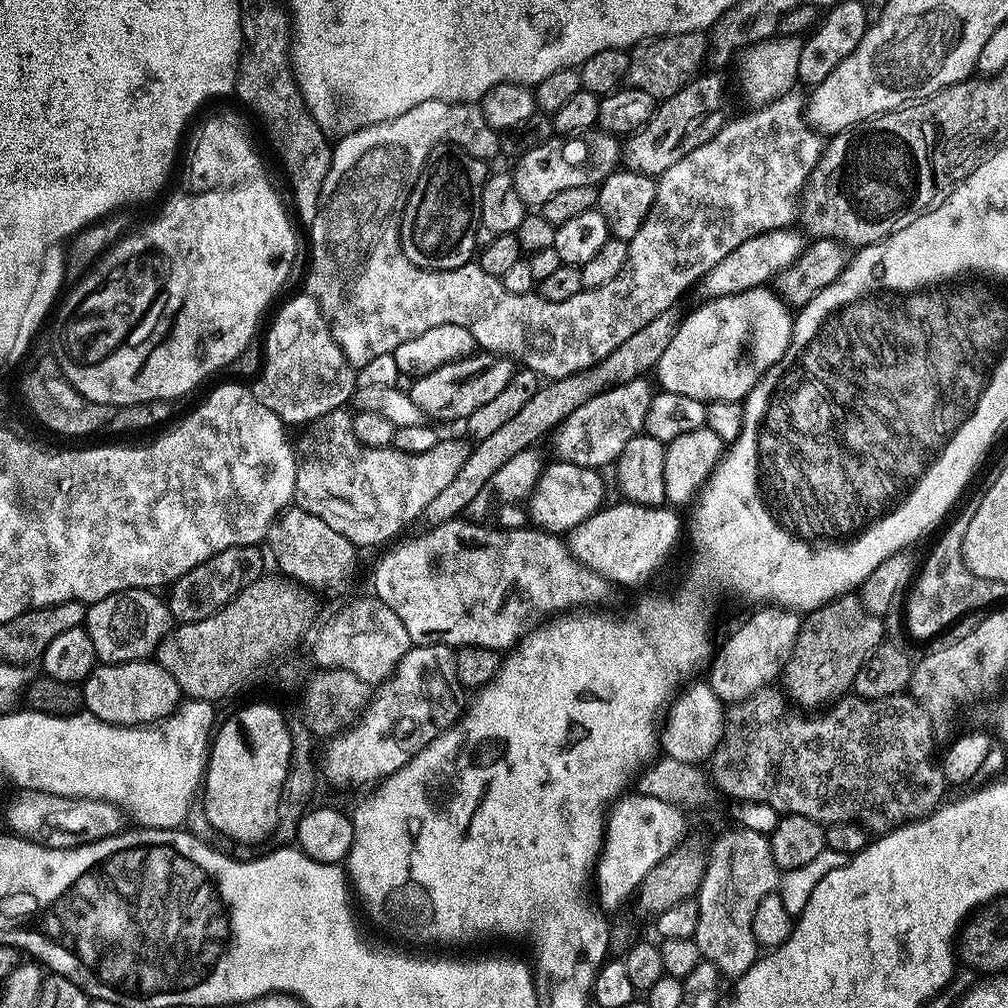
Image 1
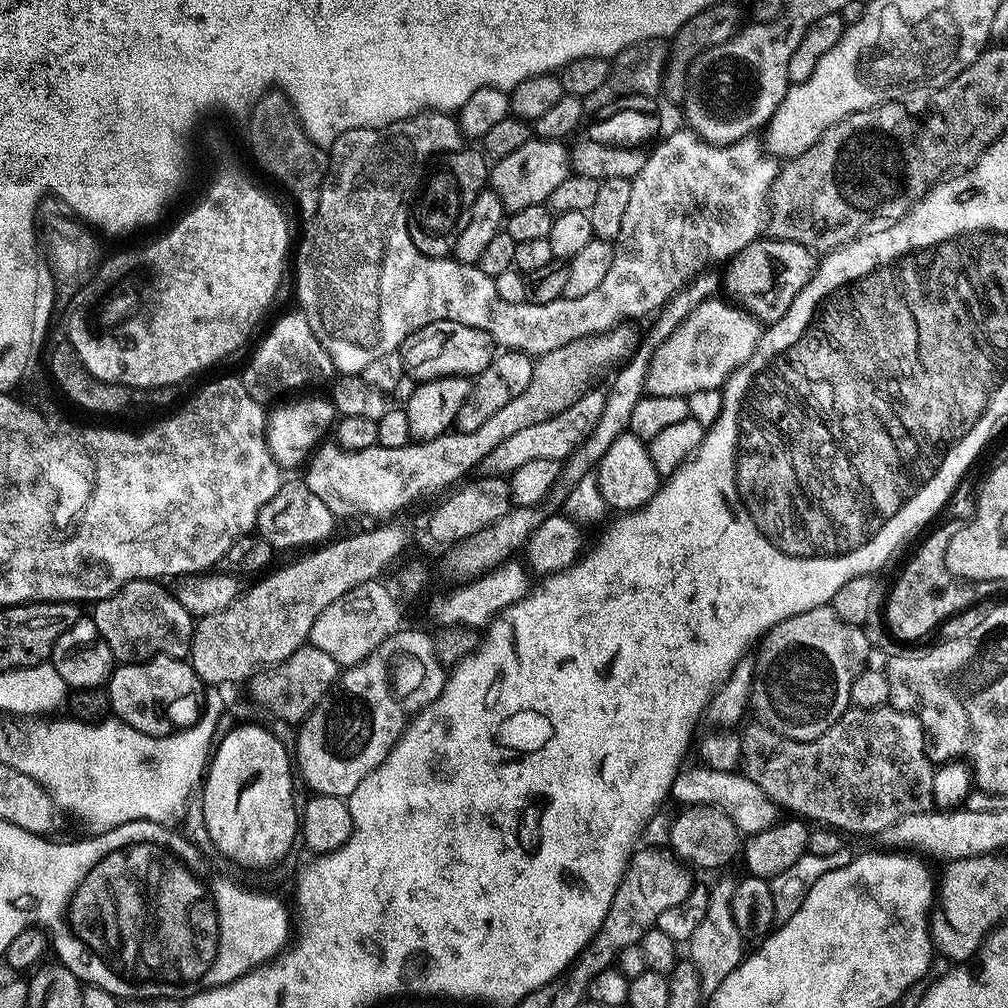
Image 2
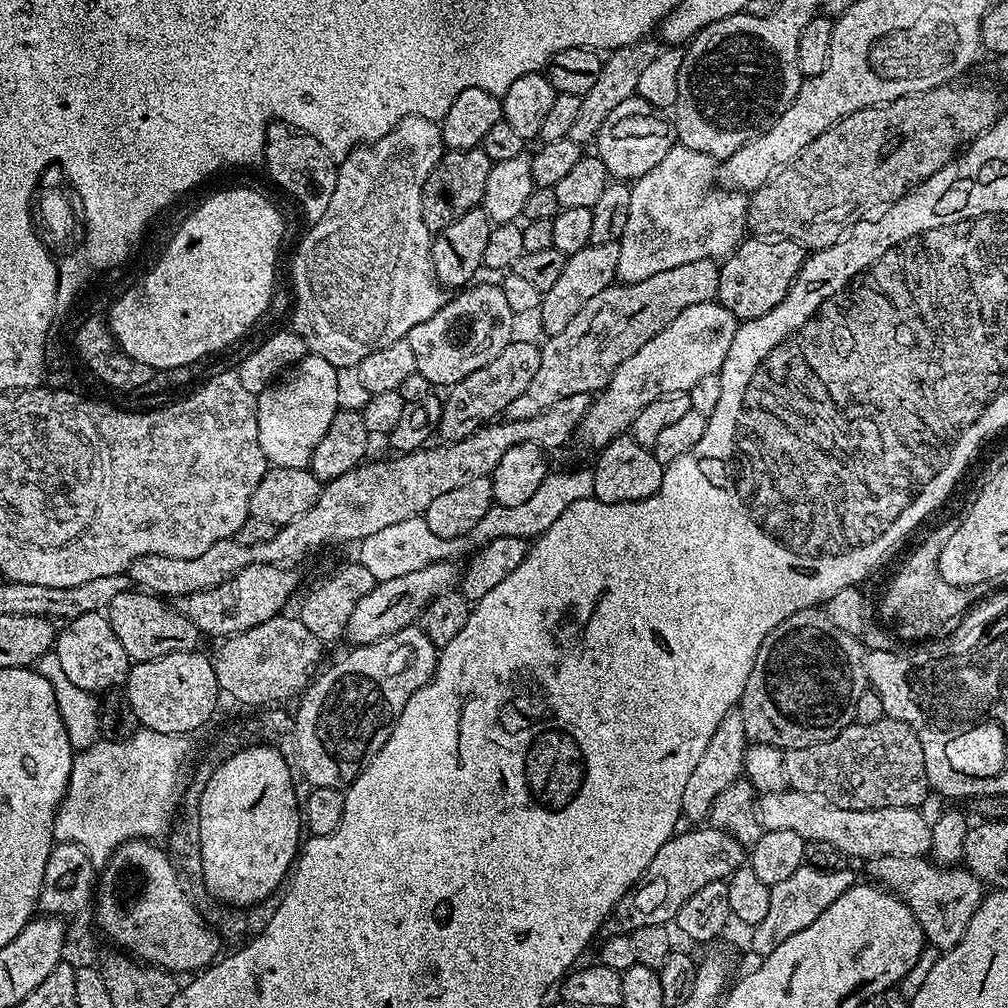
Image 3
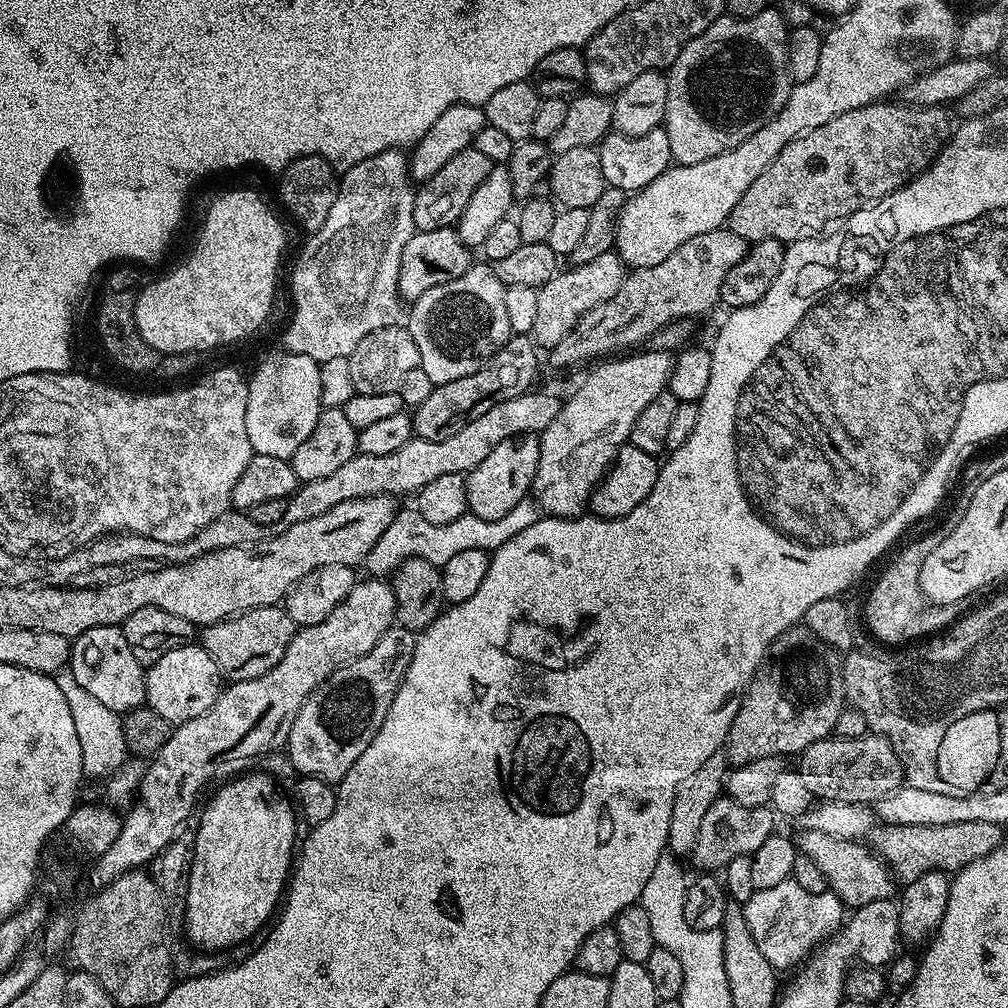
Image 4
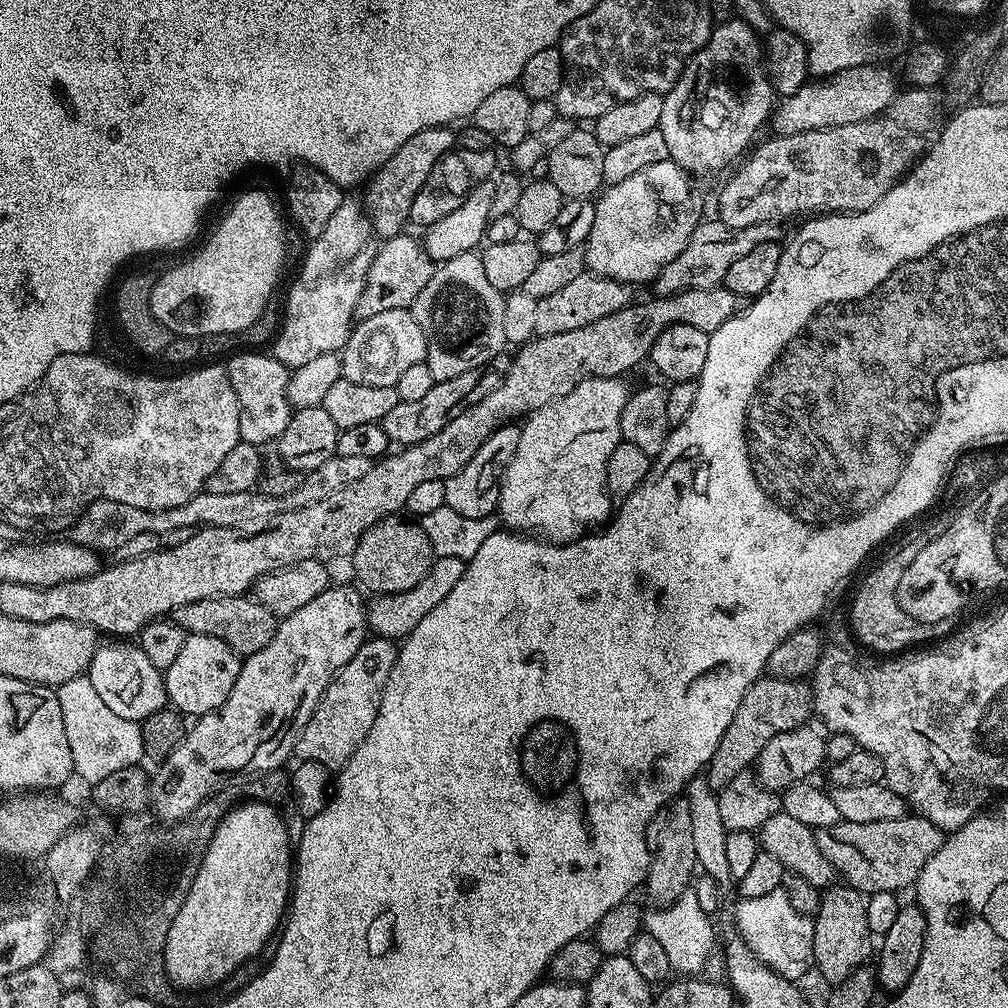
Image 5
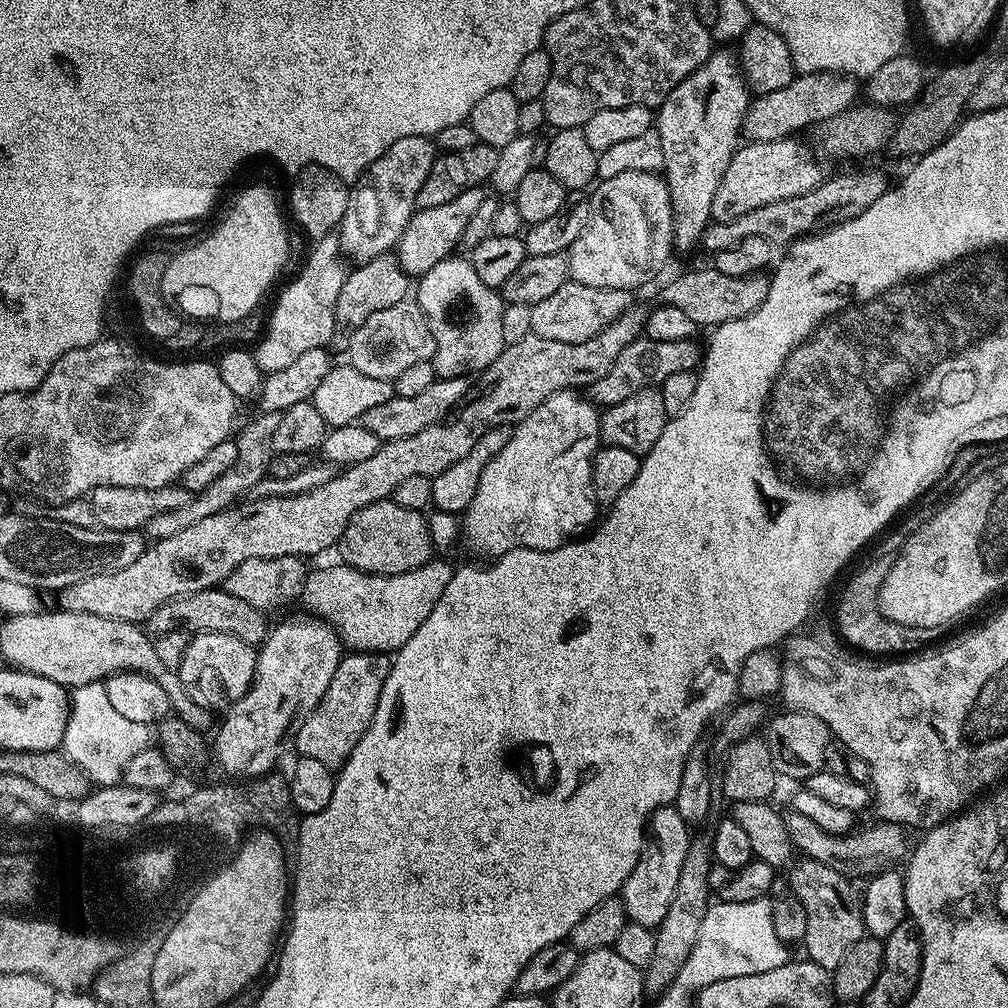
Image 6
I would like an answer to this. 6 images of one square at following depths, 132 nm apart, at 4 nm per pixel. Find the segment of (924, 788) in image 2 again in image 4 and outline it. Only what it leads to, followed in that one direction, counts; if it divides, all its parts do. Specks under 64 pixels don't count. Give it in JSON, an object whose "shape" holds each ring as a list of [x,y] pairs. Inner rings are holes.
{"shape":[[[869,734],[862,738],[819,740],[799,753],[799,760],[798,771],[808,783],[813,797],[824,802],[837,800],[847,804],[872,806],[877,800],[886,798],[886,794],[906,784],[902,762],[885,736]]]}

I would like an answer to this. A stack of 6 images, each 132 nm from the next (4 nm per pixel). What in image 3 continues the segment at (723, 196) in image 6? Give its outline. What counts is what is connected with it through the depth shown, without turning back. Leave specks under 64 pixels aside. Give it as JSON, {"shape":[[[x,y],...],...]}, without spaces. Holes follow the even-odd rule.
{"shape":[[[942,84],[915,96],[903,96],[875,108],[863,108],[839,120],[830,130],[814,138],[792,164],[751,193],[748,232],[760,238],[793,240],[808,250],[829,248],[838,239],[835,228],[847,229],[871,208],[891,206],[904,199],[926,178],[938,174],[938,170],[950,163],[961,149],[990,130],[1002,115],[1000,96],[994,89],[983,88],[980,84],[959,84]]]}

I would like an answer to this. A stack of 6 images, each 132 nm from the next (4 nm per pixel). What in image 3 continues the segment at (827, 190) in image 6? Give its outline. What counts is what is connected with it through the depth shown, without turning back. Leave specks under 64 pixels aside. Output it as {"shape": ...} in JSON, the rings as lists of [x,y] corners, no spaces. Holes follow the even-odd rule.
{"shape":[[[699,260],[698,262],[686,262],[686,266],[674,266],[674,270],[662,270],[642,282],[626,284],[623,282],[614,282],[602,294],[594,294],[578,314],[562,330],[562,334],[557,336],[548,336],[543,341],[540,350],[540,361],[538,362],[538,371],[534,373],[534,379],[530,381],[530,386],[506,410],[506,416],[509,420],[529,420],[538,414],[545,412],[547,408],[553,408],[557,402],[563,400],[570,394],[595,394],[600,389],[608,385],[608,380],[612,377],[612,371],[630,358],[630,354],[638,354],[654,334],[658,334],[682,310],[690,306],[707,304],[717,299],[716,291],[720,281],[720,264],[714,260]]]}

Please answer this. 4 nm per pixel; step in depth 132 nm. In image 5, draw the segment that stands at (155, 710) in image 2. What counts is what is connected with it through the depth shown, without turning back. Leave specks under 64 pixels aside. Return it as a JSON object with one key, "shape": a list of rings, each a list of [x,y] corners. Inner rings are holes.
{"shape":[[[189,634],[178,658],[174,658],[174,663],[163,669],[168,704],[188,718],[199,718],[213,712],[222,706],[222,702],[226,702],[230,690],[234,690],[241,663],[241,657],[224,640],[206,634]]]}

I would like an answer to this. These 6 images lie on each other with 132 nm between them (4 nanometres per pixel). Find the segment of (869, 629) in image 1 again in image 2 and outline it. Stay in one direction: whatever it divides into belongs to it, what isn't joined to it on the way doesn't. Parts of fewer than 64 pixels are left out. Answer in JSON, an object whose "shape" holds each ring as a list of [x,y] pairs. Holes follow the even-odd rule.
{"shape":[[[825,606],[786,618],[766,633],[760,657],[754,663],[754,680],[764,699],[760,712],[771,731],[785,740],[816,740],[839,722],[852,704],[852,684],[866,667],[868,636],[864,631],[863,627],[842,622],[832,607]]]}

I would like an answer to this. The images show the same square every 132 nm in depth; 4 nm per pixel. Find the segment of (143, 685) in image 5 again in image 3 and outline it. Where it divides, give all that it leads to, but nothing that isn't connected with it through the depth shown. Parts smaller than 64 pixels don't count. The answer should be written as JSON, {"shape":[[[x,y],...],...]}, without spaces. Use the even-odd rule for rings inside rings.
{"shape":[[[104,612],[82,614],[67,621],[59,629],[54,651],[58,654],[58,662],[62,662],[62,670],[66,670],[66,678],[87,692],[104,694],[119,689],[128,679],[128,655],[122,650],[122,642],[114,638],[114,630]]]}

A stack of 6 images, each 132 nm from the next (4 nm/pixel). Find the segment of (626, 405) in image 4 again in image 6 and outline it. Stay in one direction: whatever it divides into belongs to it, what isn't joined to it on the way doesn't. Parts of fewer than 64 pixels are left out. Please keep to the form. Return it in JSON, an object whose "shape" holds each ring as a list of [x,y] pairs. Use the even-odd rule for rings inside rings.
{"shape":[[[569,390],[546,398],[525,420],[512,428],[512,436],[482,470],[478,490],[466,509],[466,517],[469,542],[478,551],[485,552],[488,558],[503,556],[515,548],[549,552],[569,543],[579,528],[588,523],[591,525],[597,519],[598,505],[592,495],[592,457],[602,444],[600,412],[587,399],[576,396],[579,395]]]}

